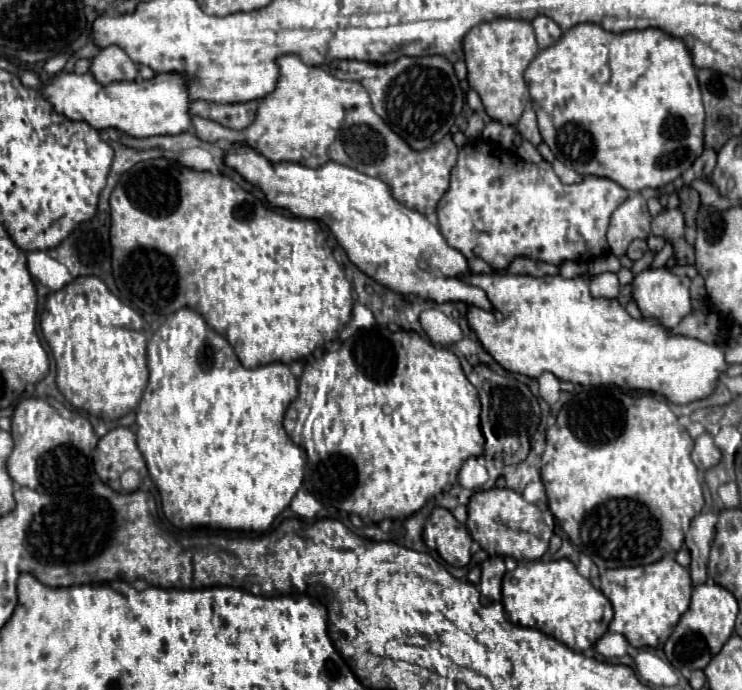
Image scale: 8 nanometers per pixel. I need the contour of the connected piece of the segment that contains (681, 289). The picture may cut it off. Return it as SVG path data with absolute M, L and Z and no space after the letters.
M667 268L645 270L633 280L633 300L643 316L663 320L667 328L675 328L689 312L691 280L671 274Z

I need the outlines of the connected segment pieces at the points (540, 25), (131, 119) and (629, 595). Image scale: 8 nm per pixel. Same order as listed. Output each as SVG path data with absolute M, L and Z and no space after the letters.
M537 16L531 24L533 24L533 30L535 30L535 36L537 36L537 42L539 42L541 50L555 44L561 36L561 28L547 16Z
M163 72L143 82L111 82L101 86L91 74L61 74L55 80L43 80L41 94L53 104L53 108L69 120L85 120L93 128L117 128L135 138L147 138L157 134L183 134L193 130L191 124L191 98L189 84L183 74Z
M663 556L663 560L647 564L647 566L631 566L631 568L615 568L601 574L601 592L613 604L613 620L609 624L609 632L623 634L633 648L659 648L665 644L681 614L689 608L691 600L691 578L689 570L677 564L671 556Z

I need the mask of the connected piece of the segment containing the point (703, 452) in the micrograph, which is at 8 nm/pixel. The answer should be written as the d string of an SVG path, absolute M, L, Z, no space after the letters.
M703 432L701 436L695 438L695 446L693 446L693 454L691 454L695 466L699 470L707 470L711 466L715 466L721 460L721 452L713 442L713 436L709 432Z

